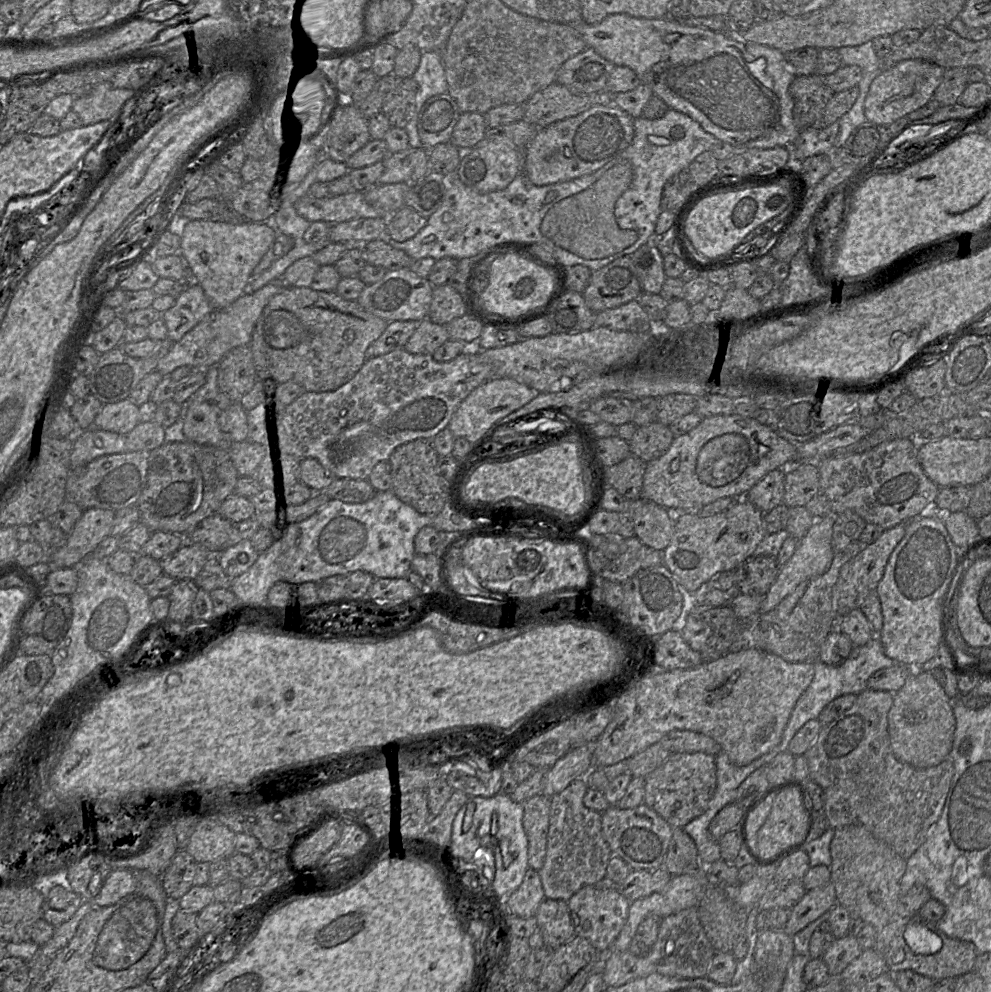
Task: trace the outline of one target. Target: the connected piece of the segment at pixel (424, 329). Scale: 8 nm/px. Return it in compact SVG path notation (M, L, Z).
M424 319L407 342L404 349L412 354L432 355L445 342L450 340L446 325Z

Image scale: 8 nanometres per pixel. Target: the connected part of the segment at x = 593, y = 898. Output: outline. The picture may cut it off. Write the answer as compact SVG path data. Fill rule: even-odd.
M588 885L567 901L576 936L588 940L598 952L609 952L628 917L630 901L616 889Z

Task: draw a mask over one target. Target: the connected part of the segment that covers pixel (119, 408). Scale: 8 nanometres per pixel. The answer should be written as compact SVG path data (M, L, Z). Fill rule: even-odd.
M127 398L102 406L93 427L124 436L138 424L138 407Z

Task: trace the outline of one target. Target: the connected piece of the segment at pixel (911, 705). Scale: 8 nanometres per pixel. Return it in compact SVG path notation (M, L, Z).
M910 668L910 675L904 686L894 693L893 705L888 712L888 732L894 755L900 761L917 768L936 766L949 758L955 727L953 702L937 680L929 672Z

